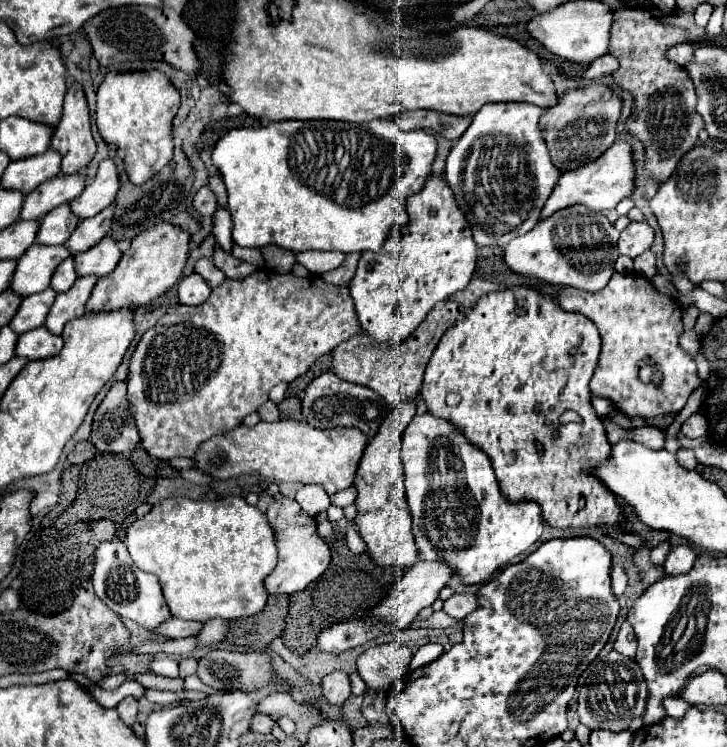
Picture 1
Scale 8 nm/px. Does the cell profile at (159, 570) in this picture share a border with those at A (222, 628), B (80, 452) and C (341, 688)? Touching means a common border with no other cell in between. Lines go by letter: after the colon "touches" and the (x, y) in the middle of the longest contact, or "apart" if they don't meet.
A: touches (217, 616)
B: apart
C: apart

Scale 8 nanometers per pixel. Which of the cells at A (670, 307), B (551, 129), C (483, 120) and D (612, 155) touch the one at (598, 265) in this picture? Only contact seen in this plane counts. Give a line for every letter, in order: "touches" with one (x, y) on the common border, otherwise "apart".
A: touches (588, 290)
B: apart
C: touches (521, 235)
D: touches (573, 205)

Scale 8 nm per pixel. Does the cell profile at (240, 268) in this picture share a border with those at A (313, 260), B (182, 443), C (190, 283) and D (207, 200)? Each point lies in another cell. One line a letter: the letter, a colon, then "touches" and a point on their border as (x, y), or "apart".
A: apart
B: touches (244, 278)
C: apart
D: apart

